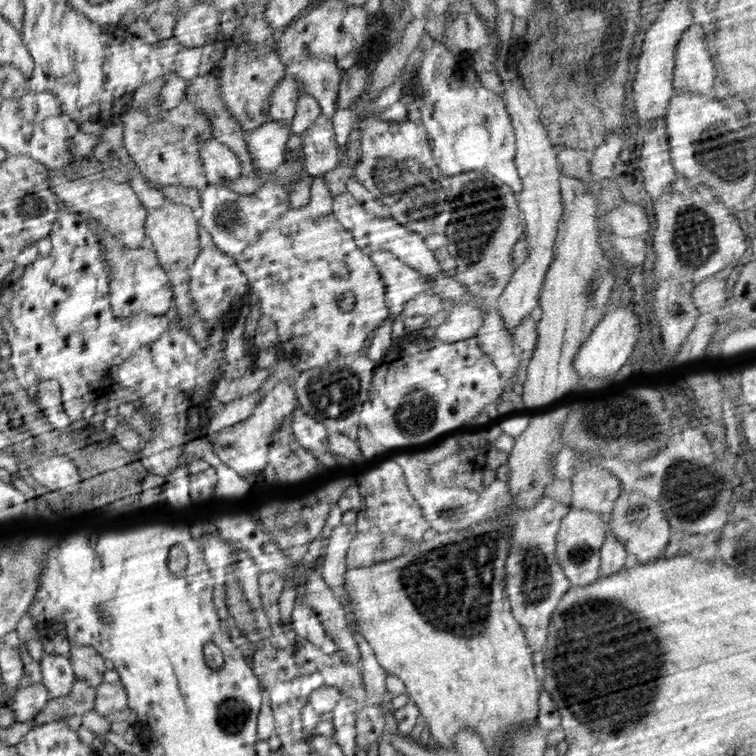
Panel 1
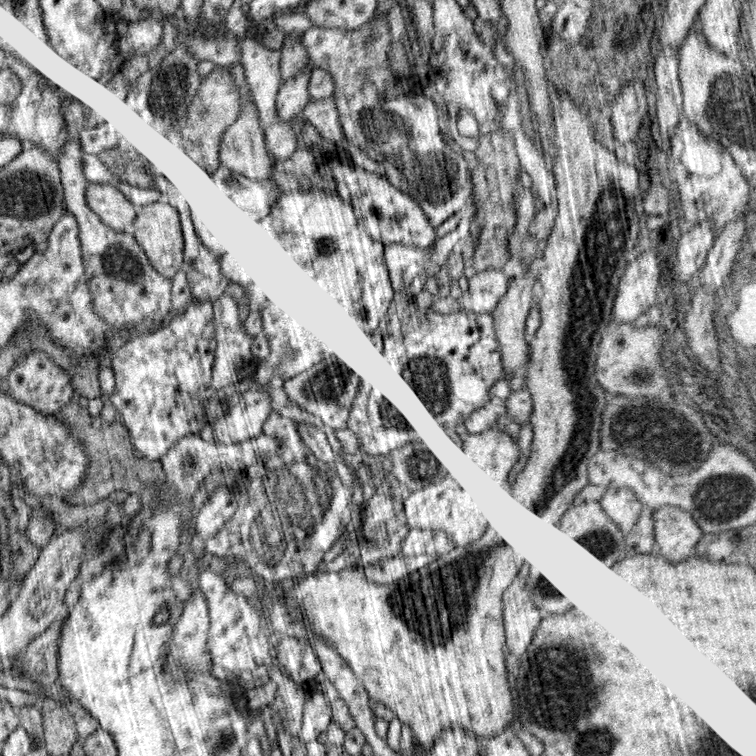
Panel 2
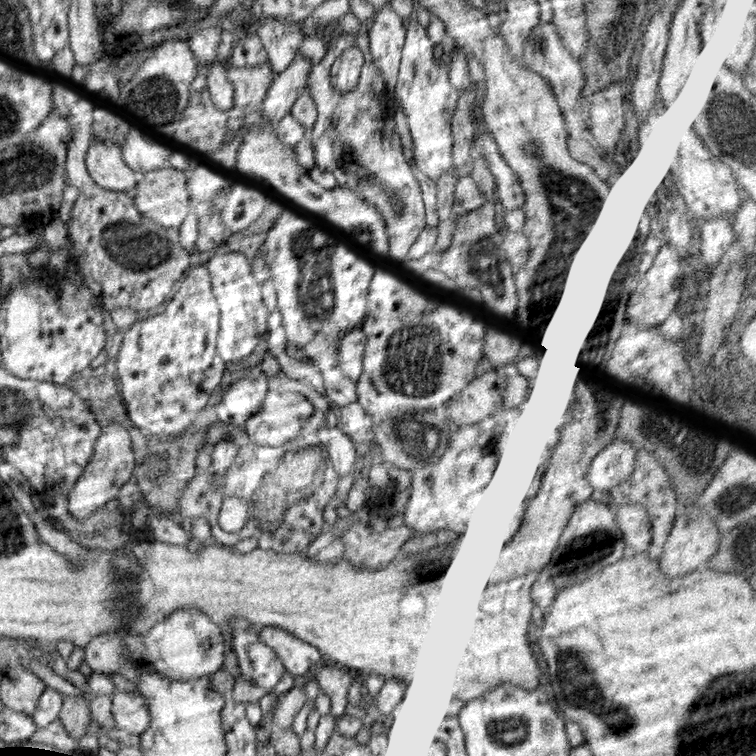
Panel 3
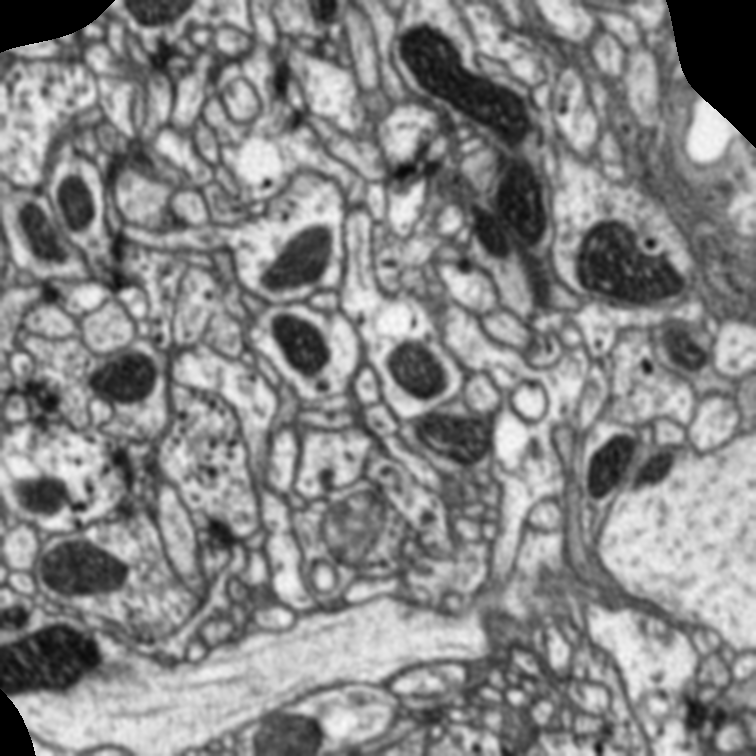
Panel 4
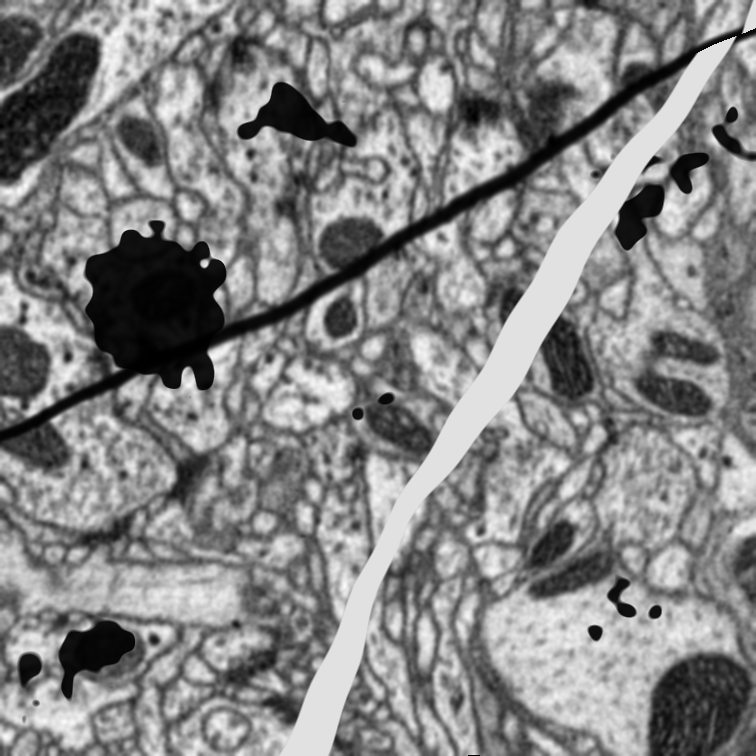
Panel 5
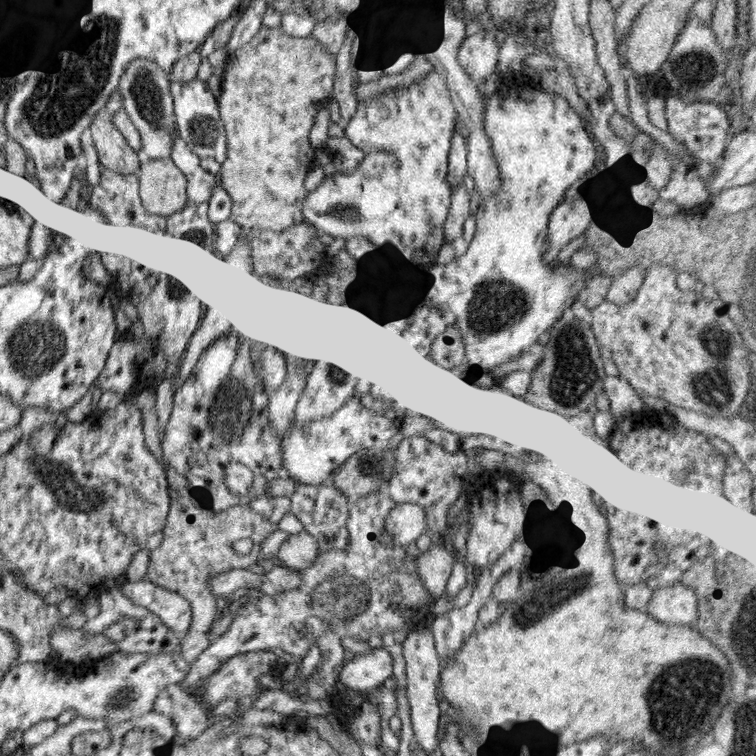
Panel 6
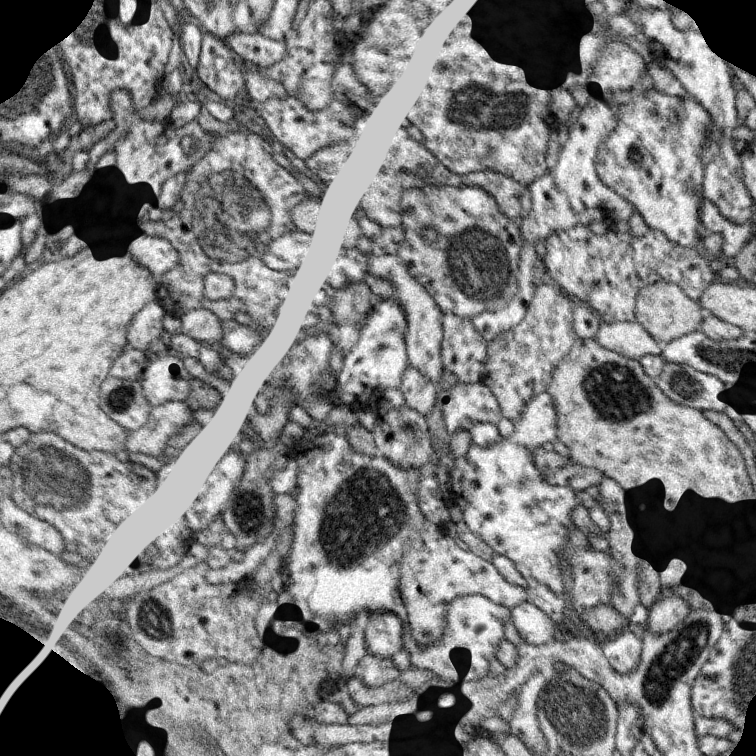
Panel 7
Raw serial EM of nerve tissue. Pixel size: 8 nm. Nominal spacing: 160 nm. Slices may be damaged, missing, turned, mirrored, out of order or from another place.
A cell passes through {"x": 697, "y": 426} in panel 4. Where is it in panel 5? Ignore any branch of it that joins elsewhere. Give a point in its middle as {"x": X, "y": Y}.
{"x": 672, "y": 568}

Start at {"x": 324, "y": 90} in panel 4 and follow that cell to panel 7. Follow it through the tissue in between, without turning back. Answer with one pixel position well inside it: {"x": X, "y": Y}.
{"x": 532, "y": 626}

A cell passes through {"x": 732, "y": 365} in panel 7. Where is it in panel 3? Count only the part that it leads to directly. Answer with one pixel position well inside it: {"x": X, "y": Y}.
{"x": 144, "y": 157}

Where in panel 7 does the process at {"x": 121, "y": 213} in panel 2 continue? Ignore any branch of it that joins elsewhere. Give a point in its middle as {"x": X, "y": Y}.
{"x": 747, "y": 309}

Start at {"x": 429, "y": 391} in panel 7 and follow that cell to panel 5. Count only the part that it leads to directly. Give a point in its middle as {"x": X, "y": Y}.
{"x": 385, "y": 280}

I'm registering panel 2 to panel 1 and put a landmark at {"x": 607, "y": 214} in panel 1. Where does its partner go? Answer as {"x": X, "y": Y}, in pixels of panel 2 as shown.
{"x": 614, "y": 186}

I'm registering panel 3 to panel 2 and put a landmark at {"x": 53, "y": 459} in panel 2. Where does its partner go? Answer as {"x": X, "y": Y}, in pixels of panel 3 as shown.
{"x": 47, "y": 433}

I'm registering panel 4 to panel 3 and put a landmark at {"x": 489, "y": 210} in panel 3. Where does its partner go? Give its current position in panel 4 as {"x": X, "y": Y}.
{"x": 428, "y": 150}

